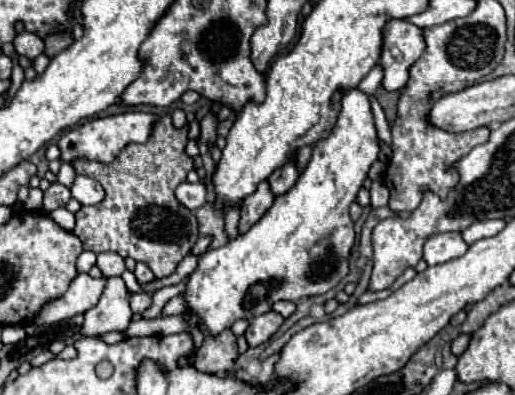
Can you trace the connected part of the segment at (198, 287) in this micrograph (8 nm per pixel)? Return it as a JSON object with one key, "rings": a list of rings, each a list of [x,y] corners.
{"rings":[[[338,89],[332,101],[340,103],[338,119],[328,137],[316,141],[312,147],[312,157],[292,189],[278,195],[266,215],[254,223],[250,231],[238,235],[220,249],[208,249],[198,267],[192,271],[186,285],[186,303],[188,309],[202,317],[210,335],[218,335],[240,317],[252,319],[268,313],[270,305],[276,301],[298,301],[302,297],[324,295],[348,275],[348,261],[354,247],[354,223],[348,207],[356,201],[356,195],[368,177],[370,165],[378,159],[380,139],[374,125],[370,95],[360,93],[360,89]]]}

